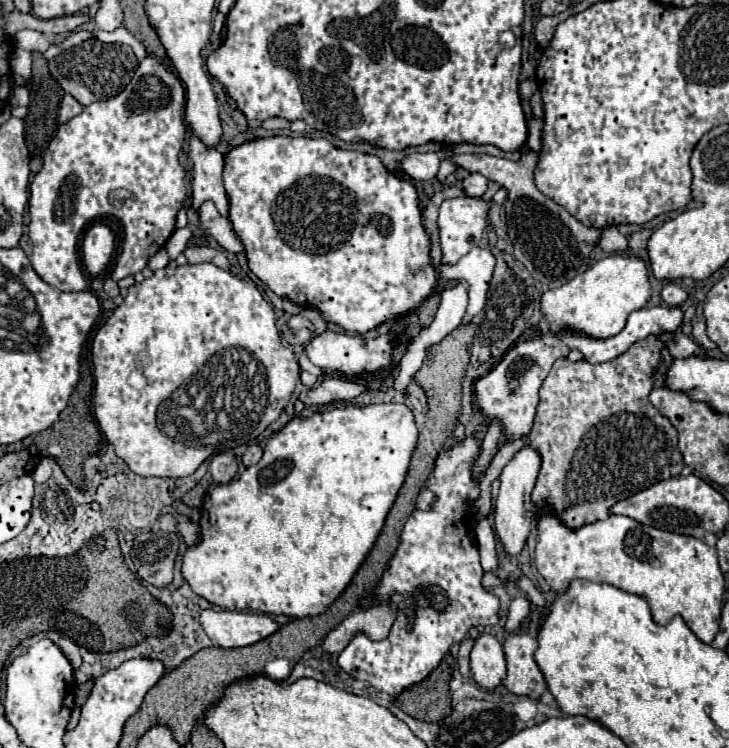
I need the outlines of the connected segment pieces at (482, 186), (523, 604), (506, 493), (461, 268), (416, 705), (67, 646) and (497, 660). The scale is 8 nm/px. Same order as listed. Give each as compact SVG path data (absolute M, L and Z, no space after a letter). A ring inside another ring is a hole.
M470 174L464 182L464 194L474 198L474 196L482 196L486 192L486 178L482 174Z
M522 596L522 598L514 598L512 600L512 604L510 604L510 614L508 614L508 620L506 620L506 624L504 624L504 632L516 632L516 628L518 628L518 624L526 618L526 614L530 612L530 600L526 598L526 596Z
M528 446L518 450L500 474L500 480L502 480L500 494L494 502L494 532L498 534L500 544L508 556L518 556L532 532L532 526L534 526L532 490L536 484L538 470L540 470L540 454L532 446Z
M474 248L466 256L462 256L452 266L442 266L442 272L448 272L450 278L468 282L468 310L466 316L474 318L486 304L488 284L492 280L492 272L496 266L496 258L486 248Z
M442 662L436 670L432 670L422 682L406 688L402 694L394 698L394 704L408 716L414 716L424 722L440 722L444 720L450 706L450 666Z
M60 638L56 644L58 644L58 648L64 652L64 656L70 660L72 668L74 668L74 670L78 670L78 668L80 668L80 664L82 664L82 656L80 656L78 646L76 646L70 638Z
M480 634L470 654L470 668L472 678L484 692L494 690L506 678L506 660L502 644L490 634Z

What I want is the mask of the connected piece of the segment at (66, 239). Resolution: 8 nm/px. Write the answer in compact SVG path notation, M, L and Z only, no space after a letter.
M146 56L130 84L114 98L94 102L66 124L60 124L56 136L50 140L44 166L30 184L30 224L28 236L34 244L30 256L36 274L62 292L84 290L84 274L78 258L78 242L82 232L98 220L116 220L122 226L122 248L112 268L112 280L122 280L142 272L148 258L154 256L168 242L176 228L176 214L186 198L184 168L178 162L182 140L186 134L184 124L184 88L176 74L166 70L154 56Z

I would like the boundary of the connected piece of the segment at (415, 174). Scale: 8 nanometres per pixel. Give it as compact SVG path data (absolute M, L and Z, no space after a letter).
M426 152L426 154L410 154L402 160L402 168L404 172L416 180L416 182L424 182L424 180L432 180L438 174L440 168L440 160L442 154L438 152Z

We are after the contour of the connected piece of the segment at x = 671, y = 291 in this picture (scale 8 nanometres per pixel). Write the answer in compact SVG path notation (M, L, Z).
M668 282L662 290L662 300L668 306L682 306L686 302L686 298L688 298L688 294L676 282Z

